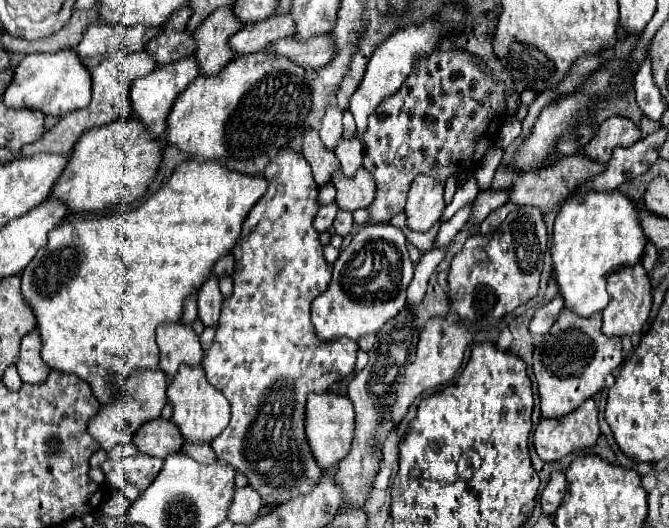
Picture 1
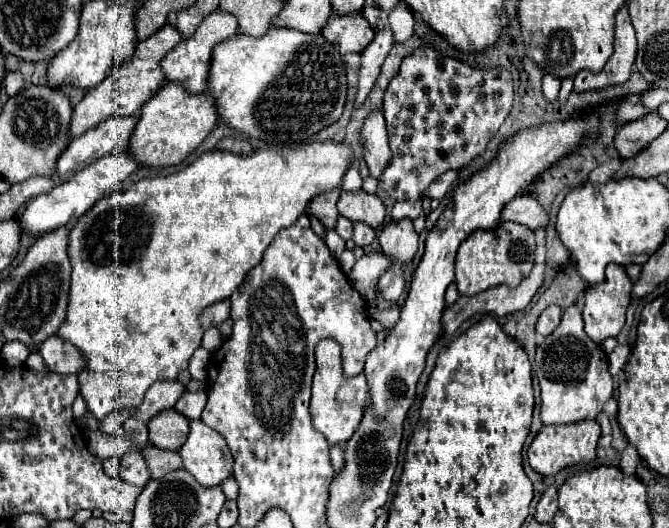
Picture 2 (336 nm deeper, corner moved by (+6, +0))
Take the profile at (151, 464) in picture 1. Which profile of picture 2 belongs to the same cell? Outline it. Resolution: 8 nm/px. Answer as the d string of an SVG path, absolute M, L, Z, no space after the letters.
M149 447L149 449L143 451L143 457L149 463L149 469L151 469L153 479L161 479L169 471L183 469L179 451L163 451L163 449L157 449L157 447Z

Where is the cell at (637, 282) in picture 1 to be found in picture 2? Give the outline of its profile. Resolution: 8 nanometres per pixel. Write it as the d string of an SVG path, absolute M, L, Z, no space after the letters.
M611 263L607 267L607 275L605 275L605 281L599 283L599 285L591 285L585 293L585 307L583 307L583 321L585 321L585 333L595 341L595 343L601 343L603 339L607 337L615 337L619 335L623 323L625 323L625 311L629 307L629 301L627 299L627 293L631 297L631 279L627 279L627 271L625 267L617 265L617 263Z

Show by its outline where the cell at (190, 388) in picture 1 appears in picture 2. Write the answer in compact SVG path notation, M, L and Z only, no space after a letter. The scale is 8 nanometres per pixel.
M201 419L191 421L189 437L179 453L183 457L183 467L203 487L221 487L221 483L231 477L233 455L229 445Z

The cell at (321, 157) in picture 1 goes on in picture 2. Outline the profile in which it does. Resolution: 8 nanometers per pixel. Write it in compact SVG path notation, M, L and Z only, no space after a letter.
M337 189L327 191L327 193L319 195L319 197L311 203L311 207L309 207L311 215L317 217L327 229L335 229L335 225L337 225L337 219L339 219L339 211L337 211L339 193L341 193L341 191L337 191Z

